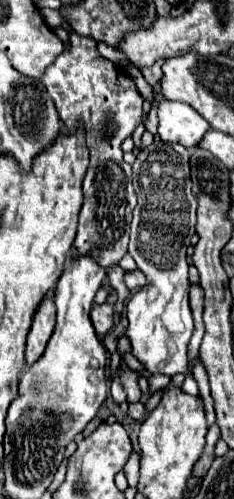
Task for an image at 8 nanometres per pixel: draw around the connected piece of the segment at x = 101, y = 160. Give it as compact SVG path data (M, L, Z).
M70 32L70 50L64 50L44 72L42 76L44 86L48 88L48 94L54 98L56 108L60 112L62 124L68 130L76 130L78 124L84 126L86 144L90 148L90 166L84 178L84 204L78 218L78 232L74 238L74 250L72 256L84 256L90 254L104 270L118 264L122 256L128 252L128 224L132 222L132 210L136 206L136 192L132 186L132 168L122 160L122 142L126 136L134 132L134 128L142 122L142 96L138 94L134 82L110 60L102 58L96 50L96 40L88 36L78 36Z

